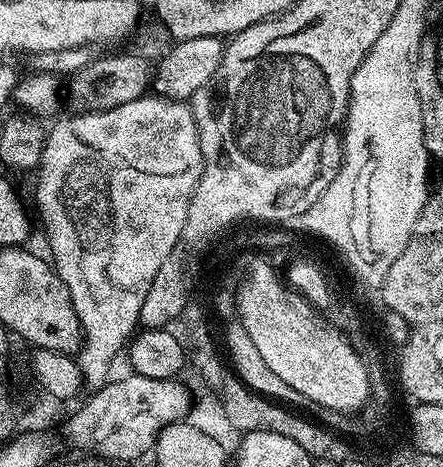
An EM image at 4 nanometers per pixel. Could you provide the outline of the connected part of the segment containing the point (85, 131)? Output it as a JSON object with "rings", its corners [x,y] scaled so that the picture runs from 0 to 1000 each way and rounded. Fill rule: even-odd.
{"rings":[[[332,203],[316,212],[298,212],[298,221],[257,221],[246,229],[210,238],[176,238],[160,251],[133,248],[120,261],[122,278],[111,278],[104,315],[95,323],[95,349],[81,370],[86,379],[86,448],[95,454],[95,473],[104,480],[104,495],[113,503],[113,542],[122,578],[144,597],[153,623],[163,632],[163,649],[185,692],[185,737],[172,758],[172,771],[185,790],[185,814],[196,835],[230,831],[251,814],[248,788],[266,764],[266,754],[287,745],[289,732],[305,719],[314,702],[316,657],[325,657],[325,640],[343,615],[343,597],[352,597],[352,580],[370,572],[370,563],[395,548],[411,514],[415,478],[424,469],[424,443],[433,418],[456,381],[463,358],[460,332],[451,319],[451,289],[442,272],[438,240],[420,216],[391,216],[384,208],[363,203]]]}

